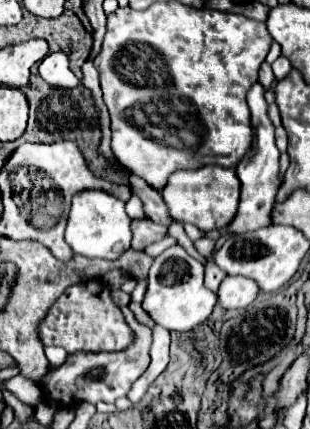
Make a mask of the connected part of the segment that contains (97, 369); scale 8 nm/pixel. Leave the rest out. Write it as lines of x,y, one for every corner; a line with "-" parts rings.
127,306
123,308
123,312
125,312
125,318
127,318
129,328
133,330
133,342
127,346
127,350
119,350
119,352
99,352
99,354
79,352
79,354
75,354
75,356
69,356
67,362
65,362
61,368
57,368
57,370
53,370
53,372
49,370
49,374
45,376
45,380
39,382
39,386
45,390
45,400
47,400
47,402
55,402
55,404
59,404
59,406
75,406
75,404
79,404
79,402
97,404
99,400
103,400
103,402
115,402
117,398
129,394
133,382
135,382
139,376
143,376
143,372
149,368
149,362
151,362
151,360
149,360
151,328
141,326
141,324
135,320
133,312
131,312

